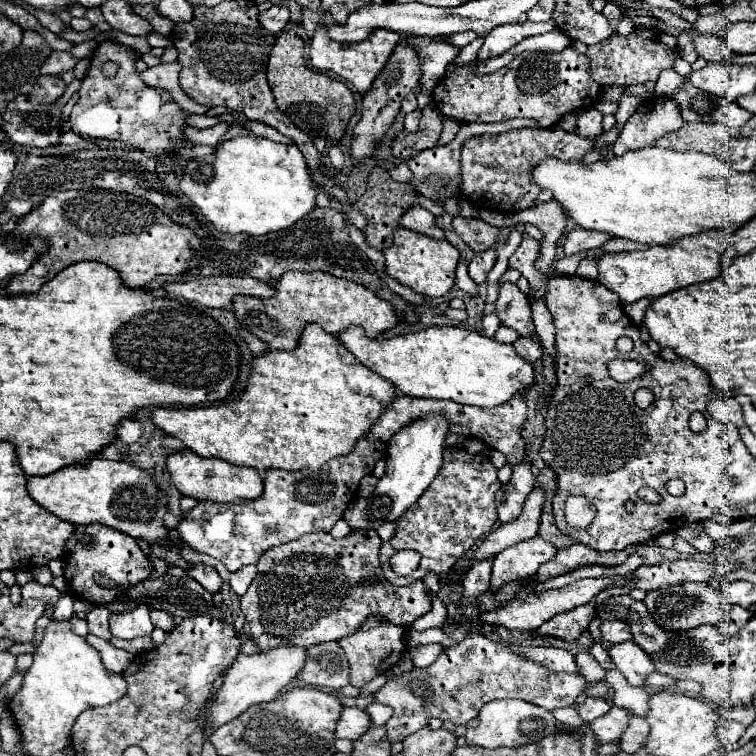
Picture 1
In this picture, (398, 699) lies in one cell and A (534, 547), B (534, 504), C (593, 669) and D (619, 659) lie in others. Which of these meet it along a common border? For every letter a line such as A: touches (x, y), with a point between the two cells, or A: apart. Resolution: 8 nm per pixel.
A: touches (490, 574)
B: touches (482, 560)
C: touches (582, 677)
D: apart

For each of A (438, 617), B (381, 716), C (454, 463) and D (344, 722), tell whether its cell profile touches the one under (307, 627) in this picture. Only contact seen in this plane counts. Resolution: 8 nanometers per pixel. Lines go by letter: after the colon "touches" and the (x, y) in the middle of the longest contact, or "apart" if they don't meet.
A: touches (426, 612)
B: apart
C: touches (401, 585)
D: apart

